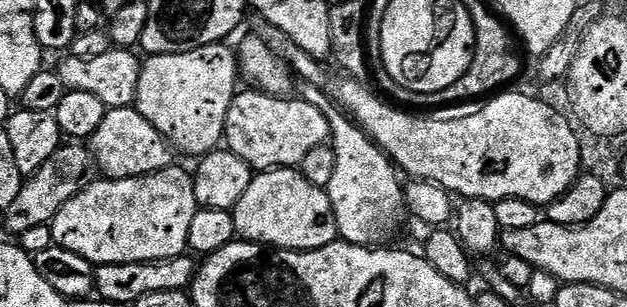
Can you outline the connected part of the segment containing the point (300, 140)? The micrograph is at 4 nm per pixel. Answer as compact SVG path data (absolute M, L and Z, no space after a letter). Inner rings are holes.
M255 90L237 91L226 114L224 140L227 151L238 154L253 170L296 168L310 150L328 144L330 124L321 110L299 98L268 96Z

